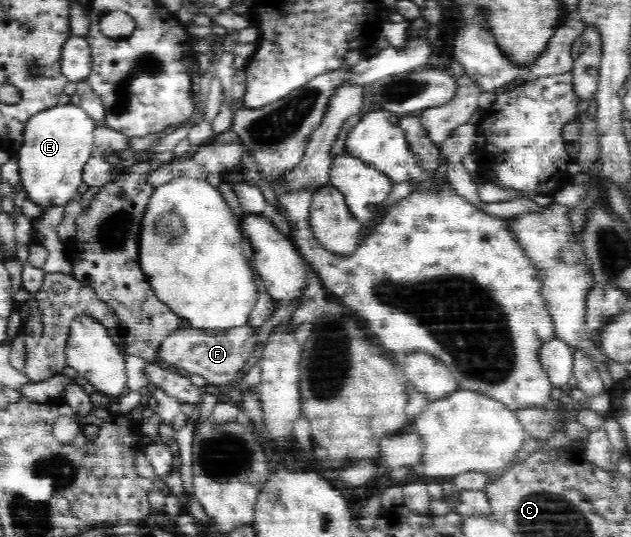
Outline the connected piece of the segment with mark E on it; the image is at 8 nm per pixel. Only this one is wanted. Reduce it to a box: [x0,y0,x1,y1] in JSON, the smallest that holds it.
[16,103,95,208]

